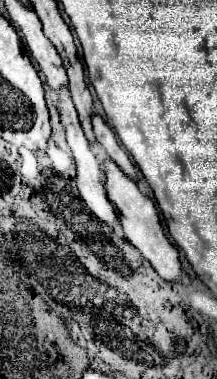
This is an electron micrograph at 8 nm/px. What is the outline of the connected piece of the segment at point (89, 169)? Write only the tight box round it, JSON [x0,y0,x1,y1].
[57,89,121,233]

